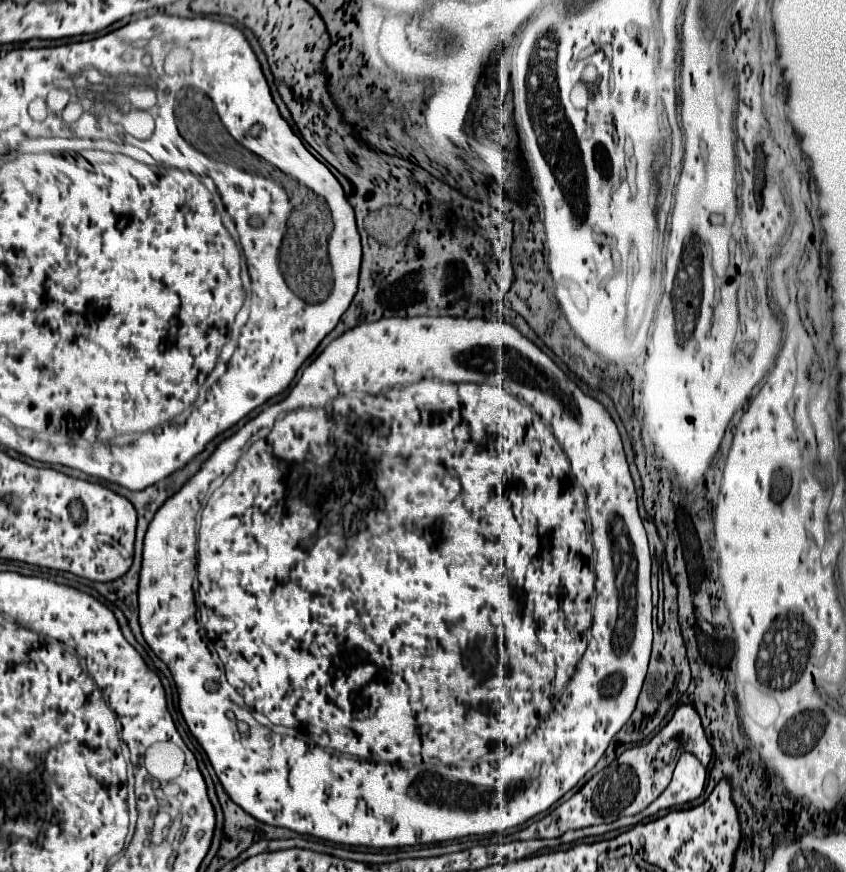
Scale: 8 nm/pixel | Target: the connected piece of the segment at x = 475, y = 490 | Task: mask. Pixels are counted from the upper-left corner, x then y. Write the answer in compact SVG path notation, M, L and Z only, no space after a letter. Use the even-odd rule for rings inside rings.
M389 317L389 319L379 319L379 321L375 321L375 323L363 323L363 325L361 325L361 327L353 327L353 331L345 331L345 335L341 335L341 337L337 337L337 339L335 339L335 341L333 341L333 343L329 343L329 345L327 345L327 347L325 347L325 351L323 351L323 353L321 353L321 355L319 355L319 357L317 357L317 359L315 359L315 361L313 361L313 363L311 363L311 365L309 365L309 367L307 367L307 371L303 371L303 375L301 375L301 379L299 379L299 381L297 381L297 383L295 383L295 387L293 387L293 389L291 389L291 391L289 391L289 397L285 397L285 401L281 401L281 403L275 403L275 405L270 405L270 406L267 406L267 408L265 408L265 409L264 409L264 410L263 410L263 411L261 411L261 412L260 412L260 413L259 413L259 415L257 415L257 416L255 416L255 417L254 417L254 418L252 418L252 419L250 419L250 420L249 420L249 421L247 421L247 423L245 423L245 425L243 425L243 427L240 427L240 428L239 428L239 429L238 429L238 430L237 430L237 433L233 433L233 435L231 435L231 437L229 437L229 439L225 439L225 441L223 441L223 443L221 443L221 445L219 445L219 447L217 447L217 449L215 449L215 453L213 453L213 455L211 455L211 457L209 457L209 459L207 459L207 461L205 461L205 463L203 463L203 469L201 469L201 471L199 471L199 473L197 473L197 475L195 475L195 477L193 477L193 479L191 479L191 483L189 483L189 485L185 485L185 487L183 487L183 489L181 489L181 491L179 491L179 493L177 493L177 495L173 495L173 499L169 499L169 503L164 503L164 504L163 504L163 505L162 505L162 506L161 506L161 507L160 507L160 508L159 508L159 510L158 510L158 511L157 511L157 512L156 512L156 513L155 513L155 517L153 517L153 519L152 519L152 521L151 521L151 523L149 523L149 529L147 529L147 535L145 535L145 538L144 538L144 543L143 543L143 552L142 552L142 563L141 563L141 570L140 570L140 573L139 573L139 625L140 625L140 627L141 627L141 633L143 633L143 639L145 639L145 641L147 641L147 645L149 645L149 647L151 647L151 649L153 649L153 653L155 653L155 655L157 655L157 657L159 657L159 659L161 659L161 661L163 661L163 663L165 663L165 665L167 665L167 667L169 667L169 671L171 671L171 675L173 675L173 679L175 679L175 687L177 687L177 693L179 693L179 709L181 709L181 713L183 713L183 719L185 719L185 721L187 721L187 725L189 725L189 729L191 729L191 733L193 733L193 737L195 737L195 739L197 739L197 741L199 741L199 745L201 745L201 747L203 747L203 749L205 749L205 753L207 753L207 757L209 757L209 761L211 761L211 765L213 765L213 769L215 769L215 773L217 773L217 777L219 777L219 781L221 781L221 785L223 785L223 789L225 789L225 793L227 793L227 795L229 795L229 797L231 797L231 801L233 801L233 803L237 803L237 805L239 805L239 807L241 807L241 809L243 809L243 811L247 811L247 813L249 813L249 815L251 815L251 817L255 817L255 819L257 819L257 821L261 821L261 823L267 823L267 825L273 825L273 827L285 827L285 829L291 829L291 831L297 831L297 833L301 833L301 835L313 835L313 837L317 837L317 839L327 839L327 841L333 841L333 843L343 843L343 845L363 845L363 847L375 847L375 849L389 849L389 847L411 847L411 845L430 845L430 844L433 844L433 843L434 843L434 844L438 844L438 843L443 843L443 842L446 842L446 841L453 841L453 840L456 840L456 839L461 839L461 838L464 838L464 837L469 837L469 835L483 835L483 833L503 833L503 832L504 832L504 831L507 831L507 829L511 829L511 827L517 827L517 825L523 825L523 823L527 823L527 821L529 821L529 819L533 819L533 817L535 817L535 815L539 815L539 813L543 813L543 811L547 811L547 809L549 809L549 807L551 807L551 805L553 805L553 803L555 803L555 801L559 801L559 799L561 799L561 797L563 797L563 795L565 795L565 793L567 793L567 791L569 791L569 789L573 789L573 787L575 787L575 785L577 785L577 783L579 783L579 779L581 779L581 777L583 777L583 775L585 775L585 773L587 773L587 771L591 771L591 769L593 769L593 767L595 767L595 763L597 763L597 761L599 761L599 759L601 759L601 755L603 755L603 753L605 753L605 749L607 749L607 745L609 745L609 741L611 741L611 739L613 739L613 737L615 737L615 733L617 733L617 731L619 731L619 729L621 729L621 727L623 727L623 725L625 725L625 723L627 723L627 721L629 721L629 717L631 717L631 713L633 713L633 709L635 709L635 703L637 703L637 697L639 697L639 691L641 691L641 685L643 685L643 679L645 679L645 673L647 673L647 663L649 663L649 655L651 655L651 651L652 651L652 642L653 642L653 628L652 628L652 610L653 610L653 605L652 605L652 589L651 589L651 568L652 568L652 558L651 558L651 555L649 555L649 543L647 543L647 533L645 533L645 527L643 527L643 519L641 519L641 517L639 517L639 509L637 509L637 493L635 493L635 485L633 485L633 479L632 479L632 477L631 477L631 473L630 473L630 471L629 471L629 464L628 464L628 462L627 462L627 459L625 459L625 451L623 451L623 443L621 443L621 435L619 435L619 429L617 429L617 425L615 425L615 421L613 421L613 419L611 419L611 415L609 415L609 413L607 413L607 409L605 409L605 407L603 407L603 405L601 405L601 403L597 403L597 399L593 399L593 397L591 397L591 395L585 395L585 393L583 393L583 391L581 391L581 389L579 389L579 387L577 387L577 383L575 383L575 381L571 381L571 379L569 379L569 377L567 377L567 373L565 373L565 371L561 371L561 369L559 369L559 367L557 367L557 363L555 363L555 361L553 361L553 359L551 359L551 357L547 357L547 355L545 355L545 353L543 353L543 351L541 351L541 349L539 349L539 347L537 347L537 345L535 345L535 343L531 343L531 341L529 341L529 339L527 339L527 337L523 337L523 335L521 335L521 333L519 333L519 331L517 331L517 329L515 329L515 327L513 327L513 325L509 325L509 323L505 323L505 321L495 321L495 319L465 319L465 317L405 317L405 319L403 319L403 317ZM210 495L211 495L211 497L209 497L209 501L207 501L207 505L205 505L205 509L203 509L203 523L201 523L201 533L199 533L199 539L197 539L197 533L196 533L196 532L197 532L197 531L196 531L196 527L195 527L195 525L196 525L196 516L197 516L197 515L198 515L198 513L199 513L199 512L200 512L200 511L201 511L201 509L202 509L202 507L203 507L203 505L204 505L204 503L205 503L205 499L206 499L206 498L207 498L207 497L208 497L208 496L210 496ZM195 587L197 587L197 593L199 593L199 605L203 605L203 607L199 607L199 615L201 615L201 623L203 623L203 627L205 627L205 633L207 633L207 637L209 637L209 641L207 641L207 640L206 640L206 639L205 639L205 635L201 635L201 623L199 623L199 619L197 619L197 595L195 595ZM277 659L279 659L279 663L281 663L281 659L283 659L283 661L285 661L285 665L289 665L289 667L291 667L291 675L289 675L289 677L287 677L287 679L283 679L283 681L281 681L281 687L289 687L289 691L295 691L295 699L287 699L287 695L285 695L285 701L301 701L301 703L319 703L319 705L321 705L321 719L319 719L319 721L321 721L321 725L319 725L319 727L315 727L315 729L313 729L313 727L311 727L311 729L309 729L309 731L299 731L299 733L297 733L297 735L295 735L295 737L287 737L287 735L277 735L277 733L273 733L273 731L271 731L271 729L267 729L267 727L261 727L261 723L257 723L257 721L255 721L255 719L253 719L253 715L251 715L251 713L249 713L249 711L247 711L247 709L243 709L243 707L241 707L241 709L239 709L239 707L235 707L235 705L233 705L233 703L231 703L231 699L245 699L245 705L247 705L247 707L249 707L249 709L251 709L251 711L255 711L255 713L261 713L261 707L259 707L259 687L269 687L269 685L271 685L271 687L273 687L273 685L277 685L277 683L279 683L279 681L277 681L277 677L275 677L275 673L277 673ZM223 681L225 681L225 691L227 691L227 693L229 693L229 697L227 697L227 695L225 695L225 697L219 697L219 687L223 687ZM237 721L245 721L245 723L247 723L247 725L249 725L249 737L237 737L237 739L235 739L235 733L237 733L237 725L235 725L235 723L237 723Z

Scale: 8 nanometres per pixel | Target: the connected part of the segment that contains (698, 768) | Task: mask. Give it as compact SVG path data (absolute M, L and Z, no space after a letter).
M681 753L681 759L677 761L677 767L673 771L673 781L669 783L669 787L663 791L661 797L657 797L647 809L643 809L641 813L637 813L633 817L621 817L609 825L595 825L595 827L583 829L583 837L603 835L607 831L621 829L621 827L633 827L633 825L641 823L645 817L655 815L659 809L669 809L675 805L695 801L703 793L705 777L707 777L707 771L701 765L701 761L691 753Z

